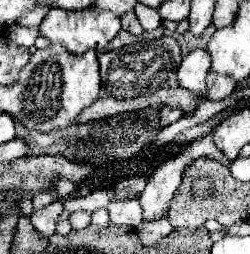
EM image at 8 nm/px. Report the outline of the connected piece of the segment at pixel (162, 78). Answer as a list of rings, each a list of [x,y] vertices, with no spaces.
[[[161,37],[155,41],[139,41],[133,45],[125,45],[121,49],[105,51],[99,55],[101,63],[101,93],[97,101],[85,109],[77,121],[73,123],[89,123],[105,117],[113,117],[117,113],[127,113],[133,109],[145,109],[149,105],[177,105],[183,115],[193,115],[199,97],[193,97],[187,89],[177,83],[177,69],[181,65],[181,49],[173,37]]]

